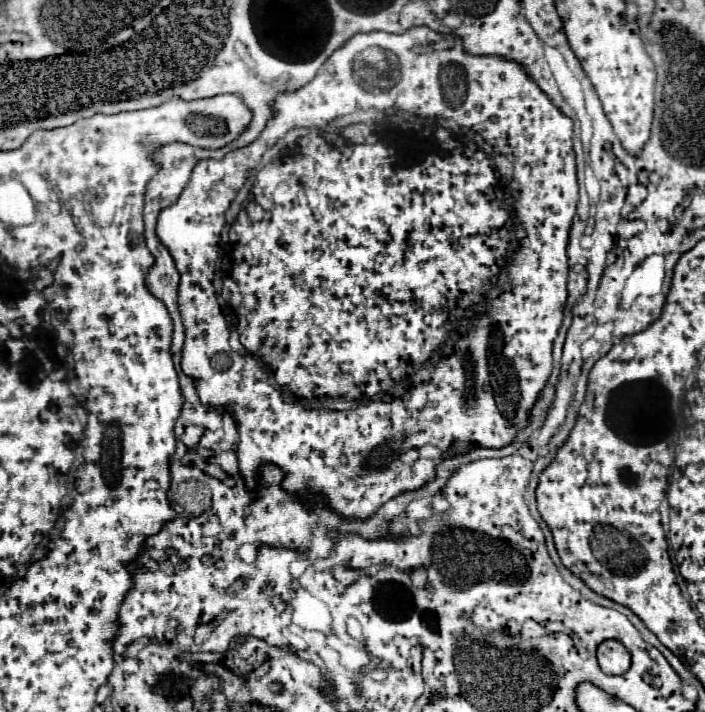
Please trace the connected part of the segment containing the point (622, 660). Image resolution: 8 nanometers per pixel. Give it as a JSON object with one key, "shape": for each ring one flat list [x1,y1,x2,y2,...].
{"shape":[[604,640,598,646,598,664,606,674,624,674,630,668,630,654,618,640]]}

